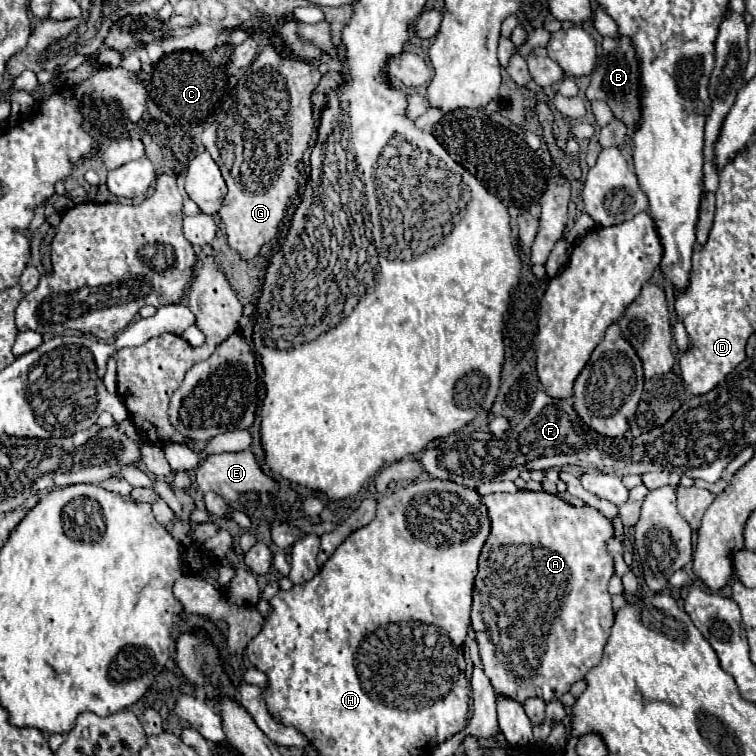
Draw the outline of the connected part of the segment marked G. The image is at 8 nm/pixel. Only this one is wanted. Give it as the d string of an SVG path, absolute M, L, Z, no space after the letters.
M267 45L251 63L249 71L237 81L233 89L231 105L203 131L201 141L213 161L219 165L229 193L223 199L219 219L223 221L229 245L245 259L253 259L263 243L277 237L279 225L287 217L293 203L297 203L299 191L299 171L297 163L303 159L305 151L313 145L317 137L317 127L311 111L311 91L319 83L321 73L309 61L299 61L293 57L283 57L281 51Z

